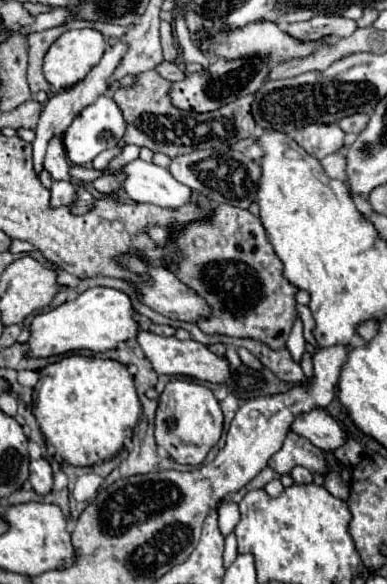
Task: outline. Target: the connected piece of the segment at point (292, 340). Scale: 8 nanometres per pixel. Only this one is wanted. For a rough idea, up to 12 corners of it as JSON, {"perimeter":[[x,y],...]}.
{"perimeter":[[296,318],[286,346],[292,358],[300,362],[306,350],[302,320]]}

